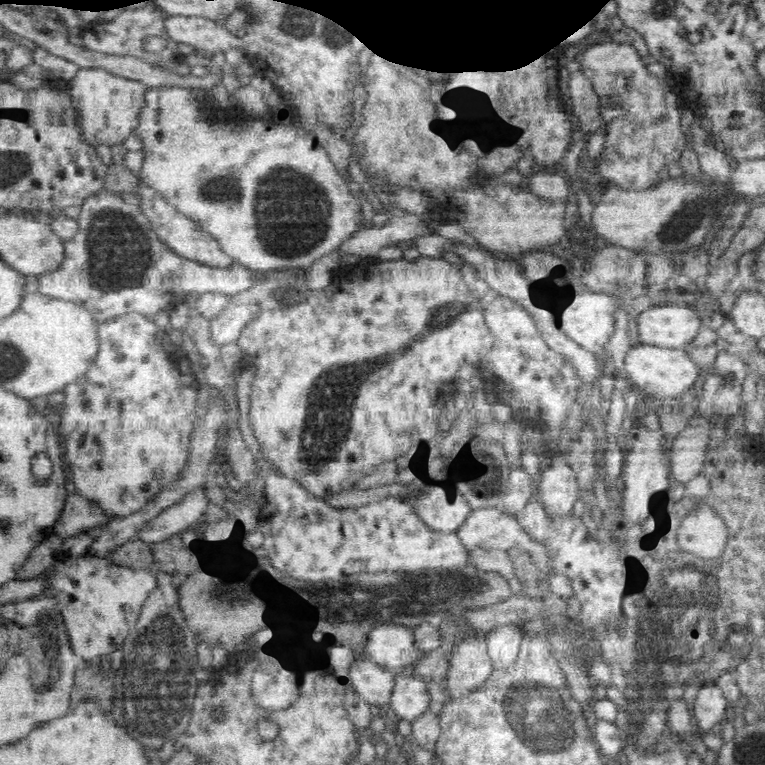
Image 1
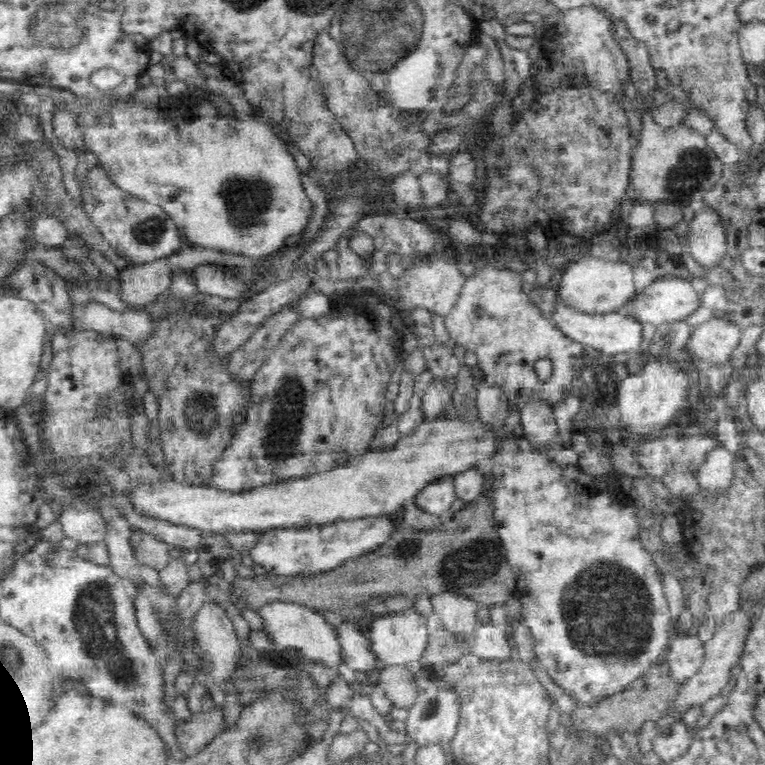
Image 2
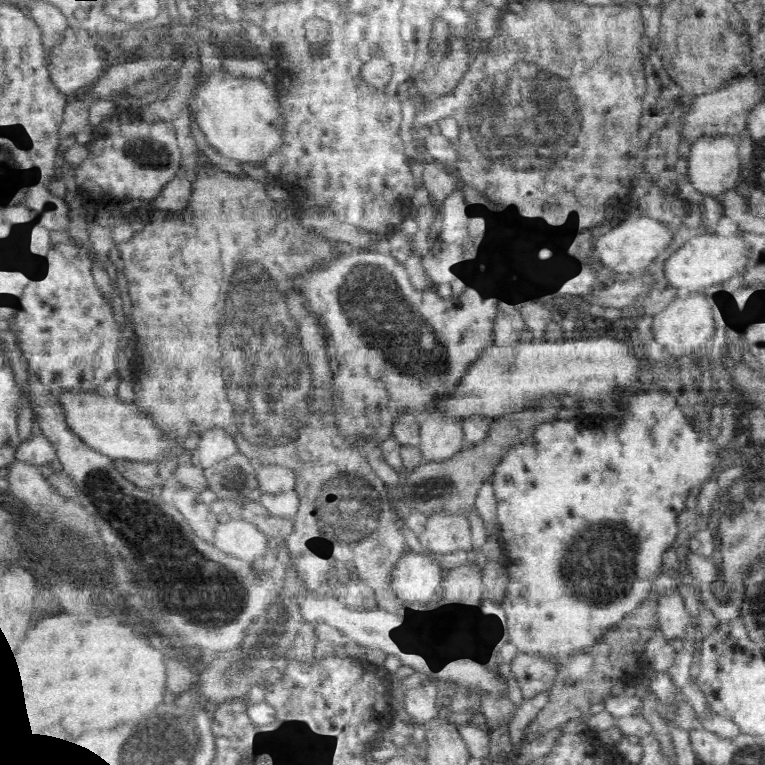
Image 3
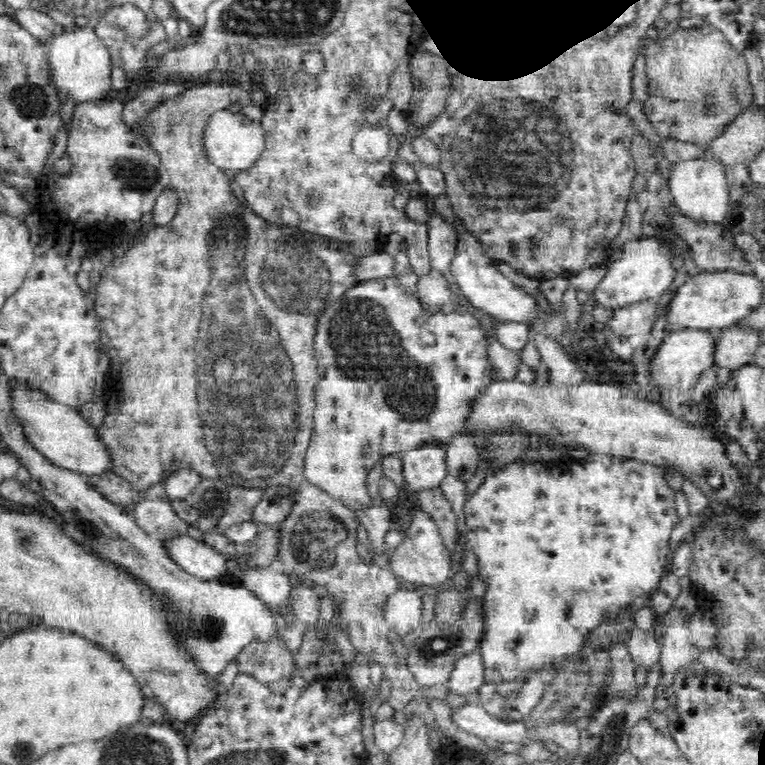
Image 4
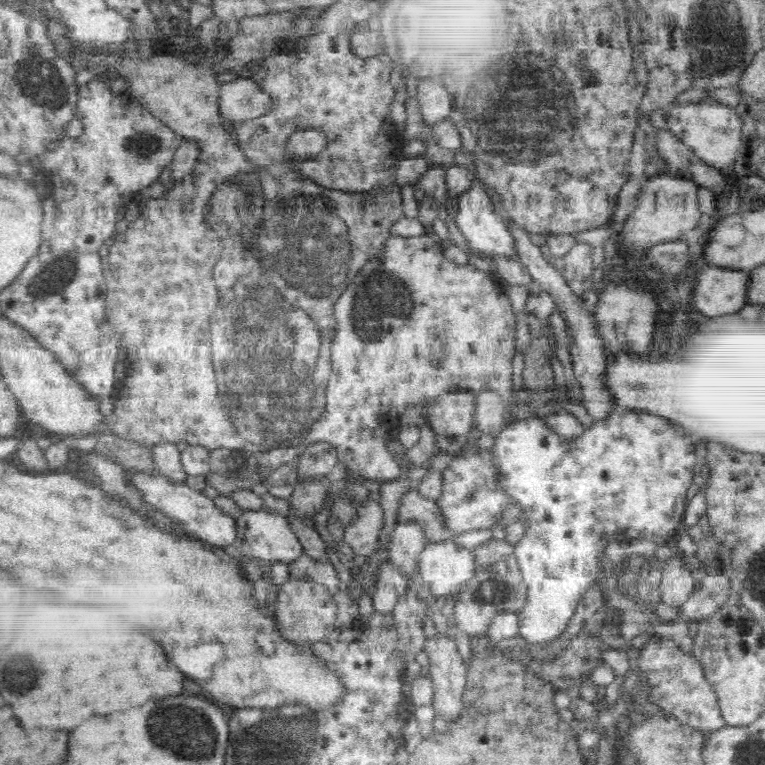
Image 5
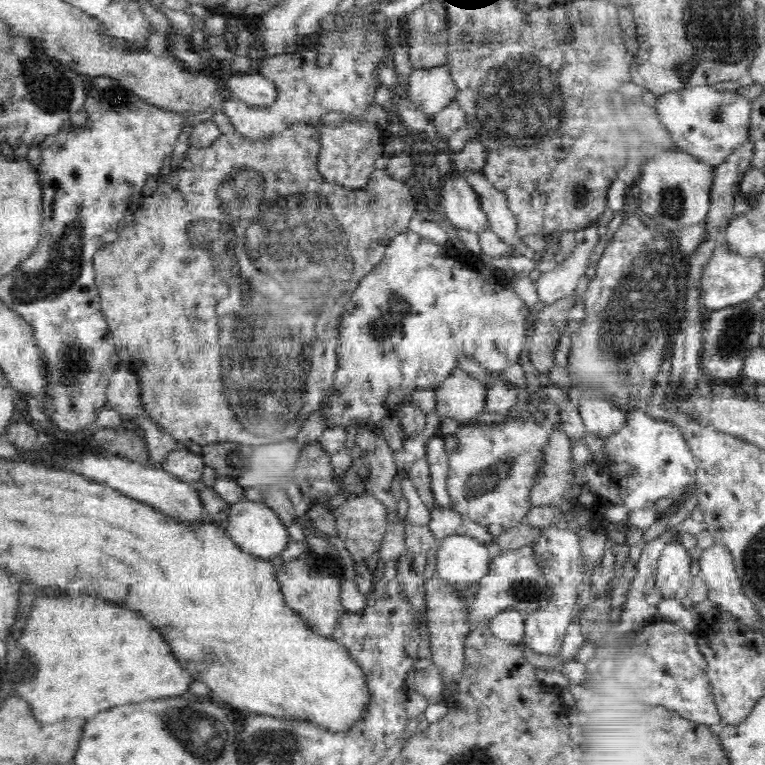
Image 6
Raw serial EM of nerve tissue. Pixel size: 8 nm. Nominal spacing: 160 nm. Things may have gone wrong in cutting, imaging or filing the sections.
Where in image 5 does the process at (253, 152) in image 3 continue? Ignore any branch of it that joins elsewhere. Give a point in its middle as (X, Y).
(240, 98)

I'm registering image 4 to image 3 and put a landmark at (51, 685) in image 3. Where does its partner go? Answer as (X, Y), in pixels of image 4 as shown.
(18, 707)

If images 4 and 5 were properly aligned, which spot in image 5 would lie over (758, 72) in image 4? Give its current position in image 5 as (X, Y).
(764, 20)

